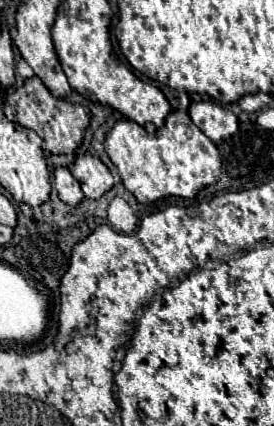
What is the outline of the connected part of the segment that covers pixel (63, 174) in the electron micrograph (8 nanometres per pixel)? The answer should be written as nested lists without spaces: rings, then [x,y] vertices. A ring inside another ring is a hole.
[[[57,167],[53,175],[55,175],[55,189],[59,193],[59,199],[67,205],[77,205],[83,199],[83,191],[77,179],[65,167]]]

